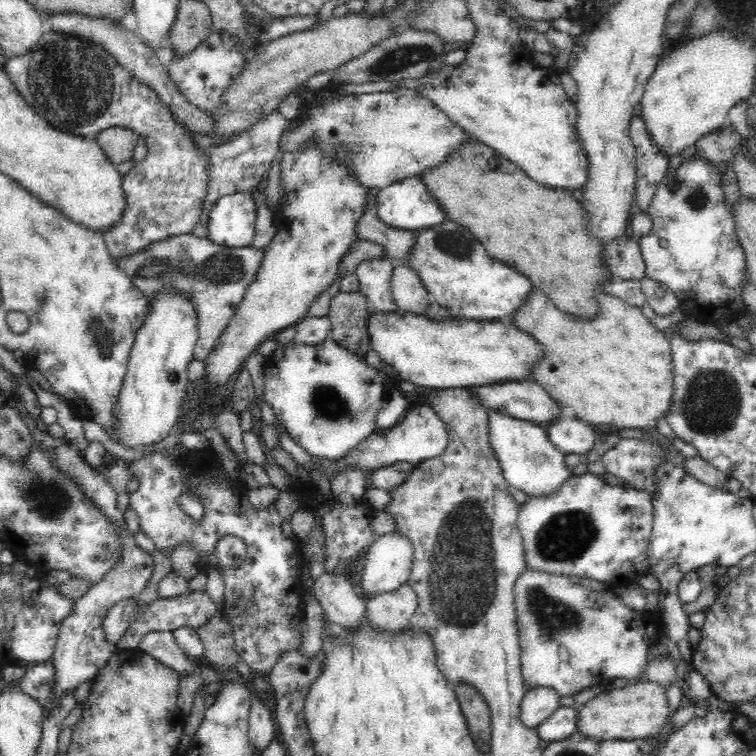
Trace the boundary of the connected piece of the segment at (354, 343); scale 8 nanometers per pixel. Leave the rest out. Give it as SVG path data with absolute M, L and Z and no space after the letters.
M338 292L330 300L327 317L331 322L330 335L342 347L358 356L368 352L368 329L366 329L367 299L358 292Z

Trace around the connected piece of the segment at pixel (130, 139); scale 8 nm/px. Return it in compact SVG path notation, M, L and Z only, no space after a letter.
M121 126L107 128L94 137L102 152L114 165L120 165L133 158L138 138L138 133L134 129Z

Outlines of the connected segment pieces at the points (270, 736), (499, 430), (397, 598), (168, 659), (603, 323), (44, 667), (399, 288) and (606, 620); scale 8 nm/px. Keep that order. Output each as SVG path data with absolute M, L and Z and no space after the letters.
M251 696L249 741L253 752L263 752L264 748L270 744L270 740L274 740L274 736L277 736L277 731L274 728L272 712L258 698Z
M491 409L489 411L488 430L494 455L501 464L502 475L510 488L522 490L528 495L540 496L553 493L559 488L572 471L564 463L565 455L550 441L543 425L534 421L520 420L509 413Z
M406 582L397 589L372 595L365 608L365 616L379 629L406 629L417 609L417 595Z
M172 631L147 632L138 650L173 669L178 676L192 676L204 662L192 660L180 651Z
M535 287L520 310L508 322L530 333L542 345L545 358L533 367L530 380L536 381L559 402L567 413L591 425L610 424L614 428L650 430L658 418L666 416L673 404L674 377L670 337L656 329L640 307L631 306L620 298L600 294L601 309L596 318L580 320L557 308L553 301Z
M52 658L45 660L45 663L37 663L28 666L25 676L19 682L19 687L36 700L43 710L52 708L53 688L56 686L56 673Z
M408 262L392 269L391 292L394 303L401 311L424 316L431 297L422 279L410 269Z
M524 568L522 574L516 579L514 585L515 607L516 607L516 626L518 629L520 649L521 649L521 674L525 684L531 688L544 687L551 688L559 693L559 696L573 696L586 688L593 686L610 686L618 683L627 683L639 681L644 677L649 664L648 650L660 642L660 632L662 629L662 618L658 613L653 613L645 609L635 611L632 607L624 605L622 599L617 597L611 590L592 591L584 588L579 584L572 583L570 577L564 575L557 575L554 573L547 573L541 569Z

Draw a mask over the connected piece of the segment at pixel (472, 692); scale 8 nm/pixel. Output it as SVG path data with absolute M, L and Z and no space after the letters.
M458 684L454 691L480 754L491 752L491 713L485 698L477 688L468 684Z

